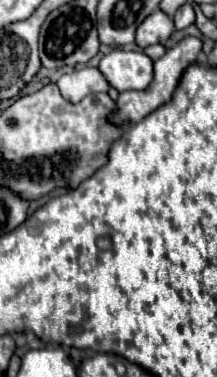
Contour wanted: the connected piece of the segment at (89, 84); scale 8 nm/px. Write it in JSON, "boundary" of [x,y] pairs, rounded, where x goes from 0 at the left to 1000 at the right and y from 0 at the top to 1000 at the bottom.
{"boundary":[[[438,178],[336,188],[327,204],[272,210],[263,225],[281,241],[300,241],[300,263],[327,273],[364,273],[382,257],[447,247],[447,241],[502,241],[502,220]]]}

